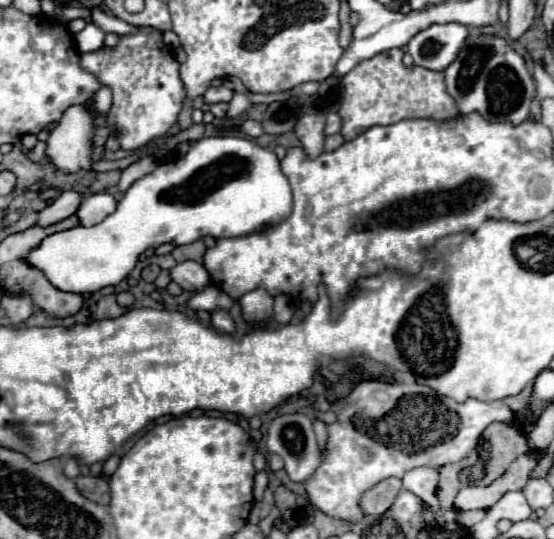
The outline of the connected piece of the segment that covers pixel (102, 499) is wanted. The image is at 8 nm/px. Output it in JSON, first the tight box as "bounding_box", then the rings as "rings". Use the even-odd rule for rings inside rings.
{"bounding_box":[74,477,110,505],"rings":[[[76,477],[74,479],[80,495],[84,495],[86,499],[98,503],[98,505],[108,505],[110,503],[110,487],[108,481],[104,477]]]}

